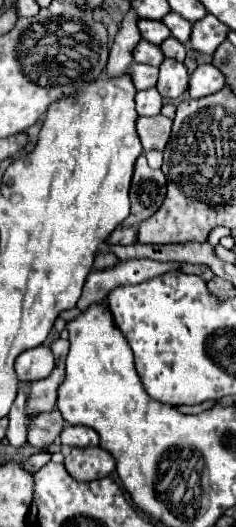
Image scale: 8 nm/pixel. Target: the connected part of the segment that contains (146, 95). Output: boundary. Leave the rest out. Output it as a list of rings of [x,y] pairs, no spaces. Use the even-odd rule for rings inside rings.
[[[156,88],[140,90],[136,94],[136,112],[138,112],[138,116],[156,116],[156,114],[160,114],[160,108],[162,108],[162,96],[158,94]]]

